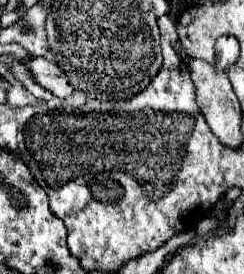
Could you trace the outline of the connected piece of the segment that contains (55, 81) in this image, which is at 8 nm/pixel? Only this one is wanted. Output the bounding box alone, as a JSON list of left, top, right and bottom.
[25,58,73,98]

